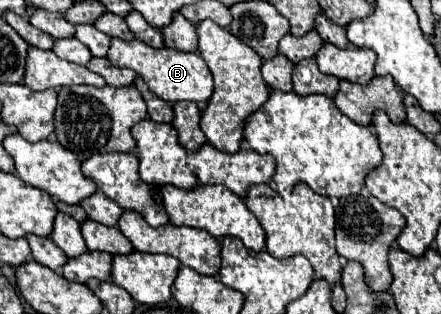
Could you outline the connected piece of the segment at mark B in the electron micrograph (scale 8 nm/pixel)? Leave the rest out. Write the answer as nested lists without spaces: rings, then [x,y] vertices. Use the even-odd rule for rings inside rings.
[[[111,40],[109,48],[109,62],[113,62],[117,68],[131,68],[135,70],[151,88],[151,92],[167,102],[181,102],[181,100],[191,100],[197,104],[207,104],[213,94],[213,76],[205,60],[197,52],[175,52],[169,48],[151,48],[141,40]]]

